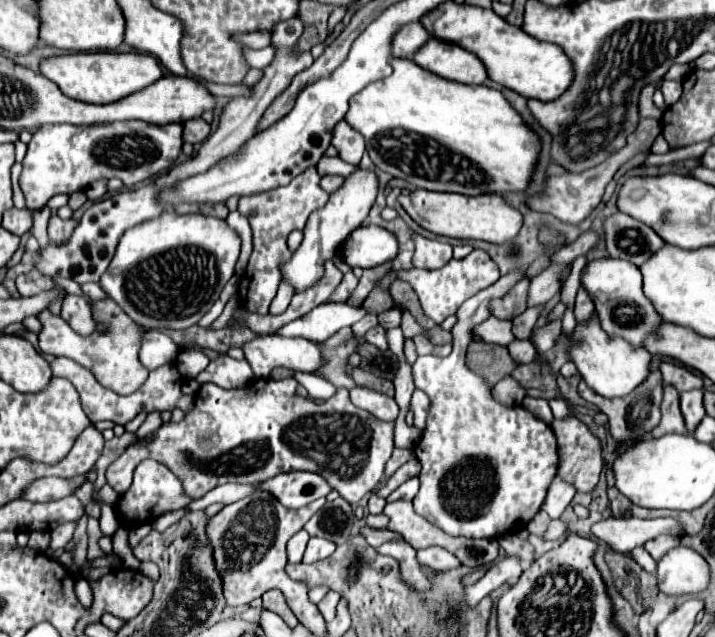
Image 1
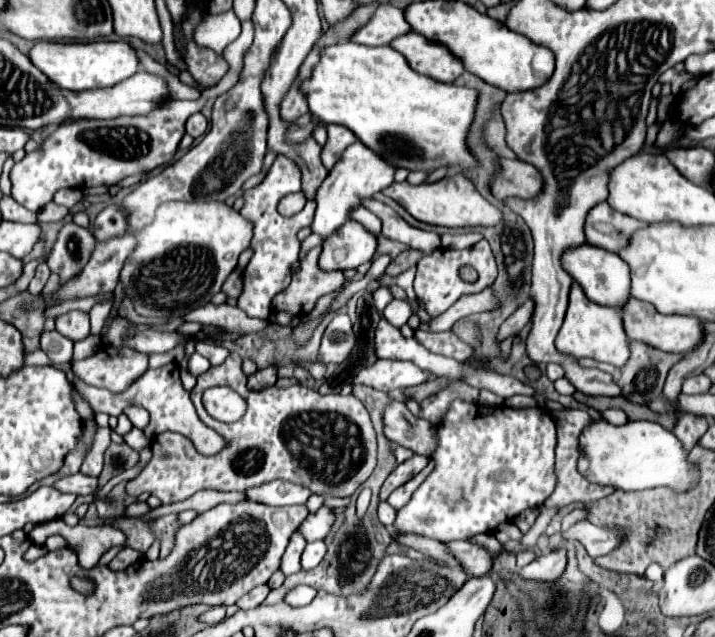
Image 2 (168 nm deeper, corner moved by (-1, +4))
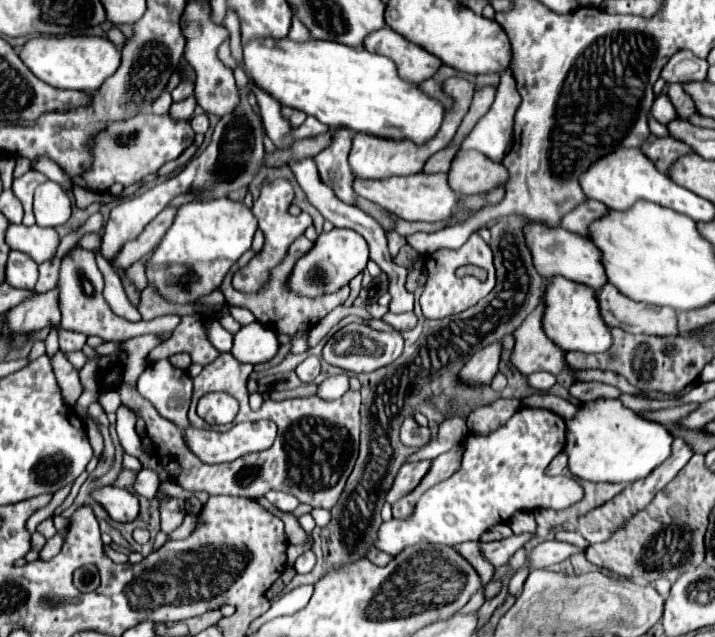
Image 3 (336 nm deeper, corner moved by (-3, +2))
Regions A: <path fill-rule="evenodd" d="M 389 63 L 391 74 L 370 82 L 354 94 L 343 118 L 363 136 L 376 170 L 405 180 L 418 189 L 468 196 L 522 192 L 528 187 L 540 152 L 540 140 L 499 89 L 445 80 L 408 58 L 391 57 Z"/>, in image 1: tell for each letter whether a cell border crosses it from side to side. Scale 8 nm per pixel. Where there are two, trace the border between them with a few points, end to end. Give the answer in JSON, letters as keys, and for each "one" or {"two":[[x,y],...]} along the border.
{"A":"one"}

